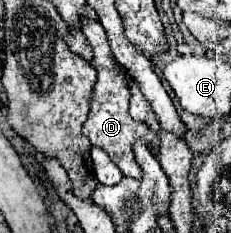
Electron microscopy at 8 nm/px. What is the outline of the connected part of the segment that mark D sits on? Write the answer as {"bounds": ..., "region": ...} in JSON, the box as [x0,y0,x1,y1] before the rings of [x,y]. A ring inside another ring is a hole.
{"bounds":[81,17,159,179],"region":[[[81,17],[81,31],[87,37],[93,57],[91,57],[91,65],[97,71],[97,81],[91,93],[91,111],[89,111],[89,119],[83,123],[83,133],[91,139],[93,145],[101,147],[107,151],[107,155],[113,159],[113,163],[123,171],[123,175],[127,177],[135,177],[141,179],[141,169],[133,157],[133,143],[135,139],[141,139],[149,149],[153,149],[159,143],[159,137],[155,133],[151,133],[147,129],[147,125],[141,125],[139,121],[135,121],[129,115],[129,85],[127,85],[127,77],[115,69],[115,59],[109,51],[109,43],[105,37],[105,31],[101,27],[99,21],[91,21],[87,17]]]}

